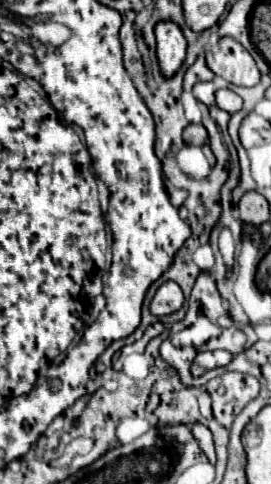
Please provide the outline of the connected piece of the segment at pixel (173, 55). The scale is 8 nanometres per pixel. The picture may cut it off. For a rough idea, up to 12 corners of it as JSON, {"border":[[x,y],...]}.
{"border":[[172,22],[156,24],[158,64],[172,78],[186,58],[186,38]]}

